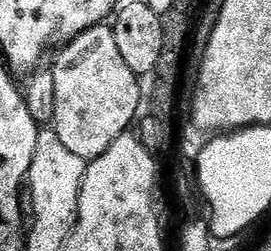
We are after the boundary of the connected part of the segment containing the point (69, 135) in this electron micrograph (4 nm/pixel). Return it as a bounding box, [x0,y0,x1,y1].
[50,24,142,162]

